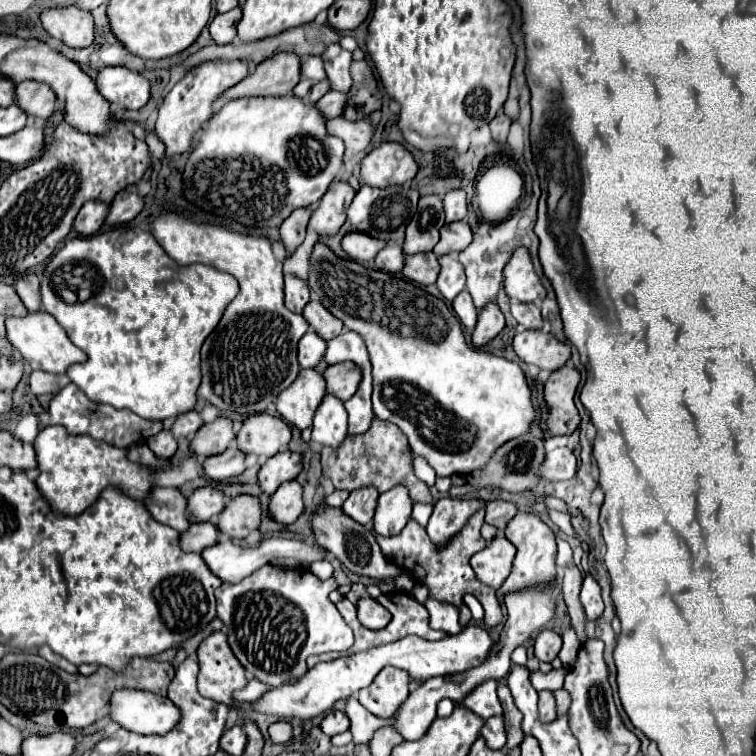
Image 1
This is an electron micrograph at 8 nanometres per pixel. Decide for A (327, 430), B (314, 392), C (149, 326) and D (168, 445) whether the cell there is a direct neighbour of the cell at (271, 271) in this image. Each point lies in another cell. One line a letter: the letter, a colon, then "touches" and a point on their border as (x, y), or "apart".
A: apart
B: touches (288, 386)
C: touches (224, 308)
D: apart

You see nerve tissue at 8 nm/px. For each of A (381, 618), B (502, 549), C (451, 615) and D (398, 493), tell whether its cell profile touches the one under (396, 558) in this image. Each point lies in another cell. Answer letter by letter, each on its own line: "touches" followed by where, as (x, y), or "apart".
A: apart
B: touches (476, 574)
C: touches (444, 602)
D: touches (394, 534)

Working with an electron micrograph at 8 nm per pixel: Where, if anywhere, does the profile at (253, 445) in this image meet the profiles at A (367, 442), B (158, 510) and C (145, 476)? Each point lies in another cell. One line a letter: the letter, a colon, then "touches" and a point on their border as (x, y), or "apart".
A: apart
B: apart
C: apart

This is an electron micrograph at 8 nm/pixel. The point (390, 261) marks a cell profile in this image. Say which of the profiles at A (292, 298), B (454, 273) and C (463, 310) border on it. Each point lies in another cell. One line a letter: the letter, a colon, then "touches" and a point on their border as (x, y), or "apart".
A: apart
B: apart
C: apart

